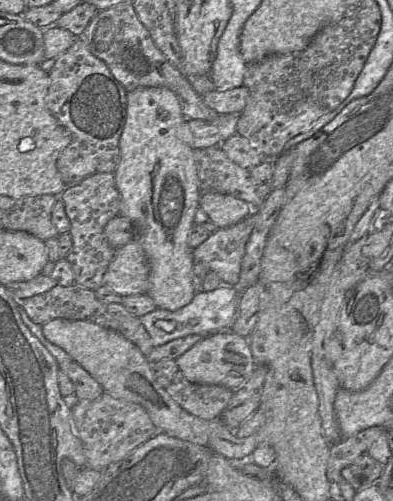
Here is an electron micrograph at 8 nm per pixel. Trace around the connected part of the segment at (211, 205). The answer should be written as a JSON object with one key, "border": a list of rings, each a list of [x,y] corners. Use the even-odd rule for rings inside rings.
{"border":[[[204,192],[199,199],[199,207],[218,228],[225,228],[248,217],[253,208],[249,203],[218,192]]]}

